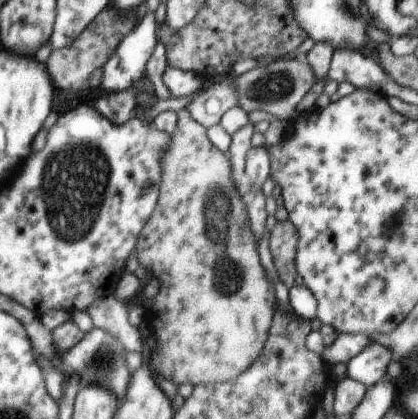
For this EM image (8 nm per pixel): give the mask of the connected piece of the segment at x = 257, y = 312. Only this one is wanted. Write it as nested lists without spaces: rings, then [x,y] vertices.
[[[186,109],[177,110],[177,120],[176,120],[176,129],[174,129],[170,134],[170,142],[169,145],[166,147],[166,158],[162,158],[162,202],[157,202],[158,208],[154,209],[153,216],[149,218],[148,224],[145,226],[145,229],[141,232],[141,236],[137,242],[137,258],[140,262],[140,266],[145,270],[151,270],[152,278],[157,279],[158,282],[158,342],[160,344],[160,349],[156,355],[150,358],[150,362],[148,362],[148,366],[151,368],[152,374],[154,374],[153,370],[155,369],[158,371],[164,378],[172,380],[173,384],[176,386],[178,384],[182,384],[185,382],[192,383],[194,385],[206,385],[209,383],[218,383],[222,382],[222,380],[232,380],[232,378],[236,378],[240,372],[244,372],[256,358],[261,353],[263,346],[265,345],[270,327],[271,327],[271,320],[274,316],[275,307],[277,306],[277,301],[274,297],[274,288],[272,284],[266,278],[266,274],[264,273],[264,269],[260,265],[260,261],[258,260],[258,253],[256,251],[256,239],[253,237],[251,232],[251,226],[249,225],[249,216],[245,210],[244,203],[241,200],[241,195],[238,194],[237,188],[233,185],[233,179],[231,178],[232,170],[230,168],[230,163],[228,159],[228,155],[219,151],[214,147],[211,141],[206,137],[206,128],[203,127],[200,123],[197,123],[189,114]]]

